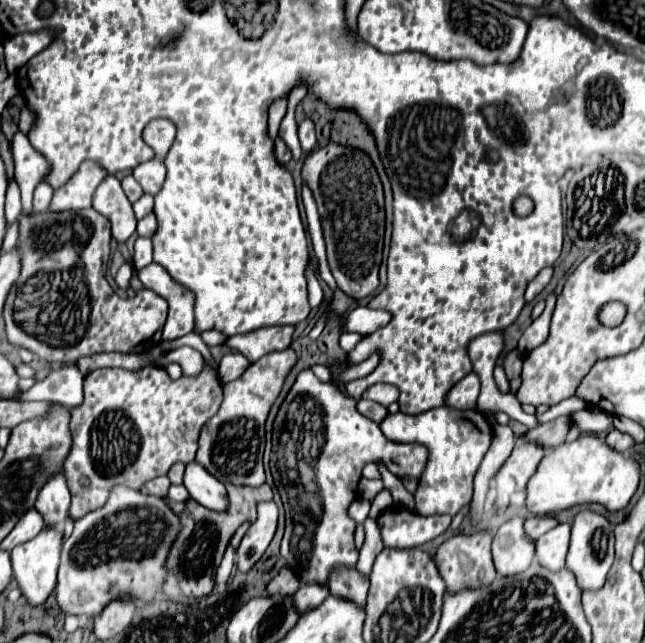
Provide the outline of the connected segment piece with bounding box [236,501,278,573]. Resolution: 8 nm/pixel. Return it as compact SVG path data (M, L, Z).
M274 501L268 503L260 503L258 505L258 519L250 525L248 533L242 537L236 555L238 555L238 569L242 573L248 573L258 559L264 555L264 551L268 549L274 531L276 531L276 521L278 521L278 507Z

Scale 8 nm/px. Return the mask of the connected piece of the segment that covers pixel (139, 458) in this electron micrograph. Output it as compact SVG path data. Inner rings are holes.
M205 362L200 375L172 381L164 369L146 367L140 371L126 369L98 369L88 375L84 387L84 401L70 409L72 447L64 461L64 473L72 493L70 517L78 519L108 499L110 487L124 485L140 489L148 479L166 475L174 463L190 463L196 455L200 427L218 411L222 401L222 385L216 371Z

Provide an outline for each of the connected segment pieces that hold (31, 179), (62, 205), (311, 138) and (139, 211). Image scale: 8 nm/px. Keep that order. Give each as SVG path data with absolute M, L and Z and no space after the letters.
M16 131L12 137L12 155L16 163L16 181L22 191L22 215L32 215L32 191L38 181L44 177L48 165L42 155L34 151L28 137L22 131Z
M84 161L76 175L60 189L54 191L54 199L50 203L52 213L60 211L80 211L84 207L92 205L92 195L98 187L98 183L106 177L106 171L102 171L96 163Z
M304 119L298 125L298 137L304 153L310 153L316 147L316 133L314 133L314 123L310 119Z
M142 195L136 203L134 203L134 215L138 219L142 219L146 213L152 211L152 205L154 205L154 197L152 195Z

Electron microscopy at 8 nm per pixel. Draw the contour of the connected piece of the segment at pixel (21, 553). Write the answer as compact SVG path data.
M44 527L34 539L20 543L18 547L14 547L10 551L14 579L18 581L18 587L30 605L42 605L56 587L56 571L58 571L58 563L60 563L62 539L64 537L56 527Z

